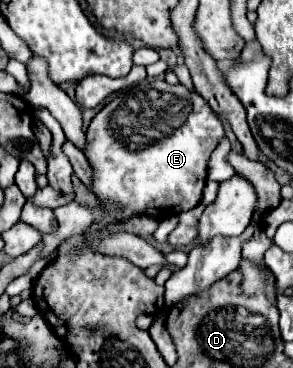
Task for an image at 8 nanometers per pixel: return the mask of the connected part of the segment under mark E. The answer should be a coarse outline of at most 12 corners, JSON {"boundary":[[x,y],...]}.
{"boundary":[[144,80],[86,130],[96,198],[156,220],[202,200],[224,126]]}

